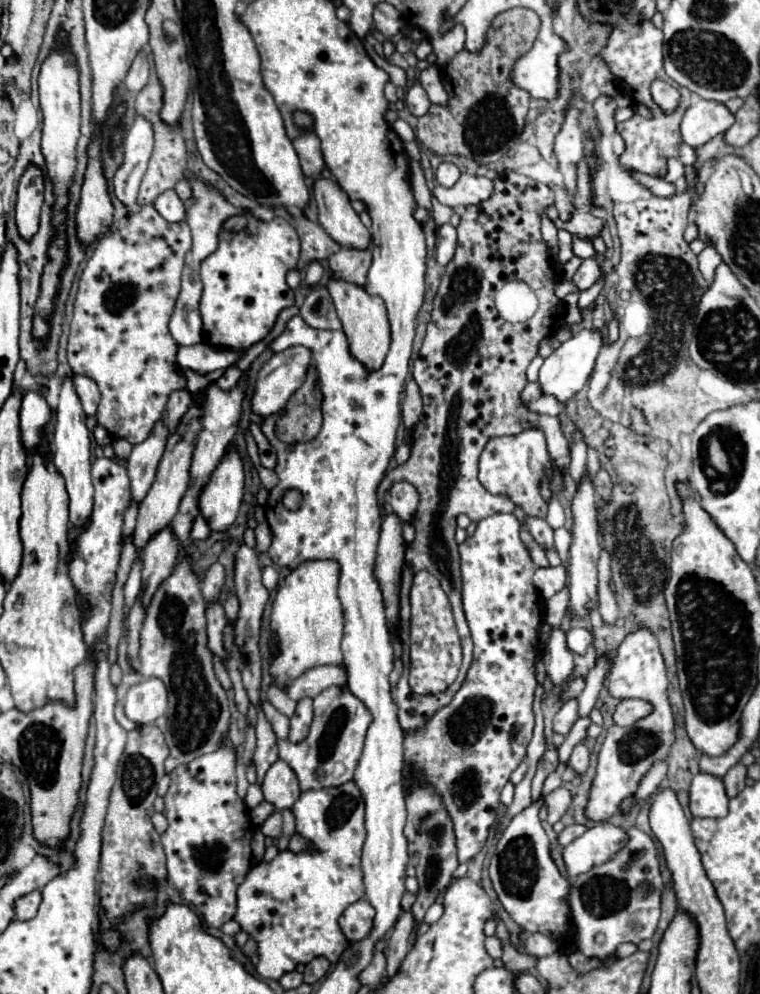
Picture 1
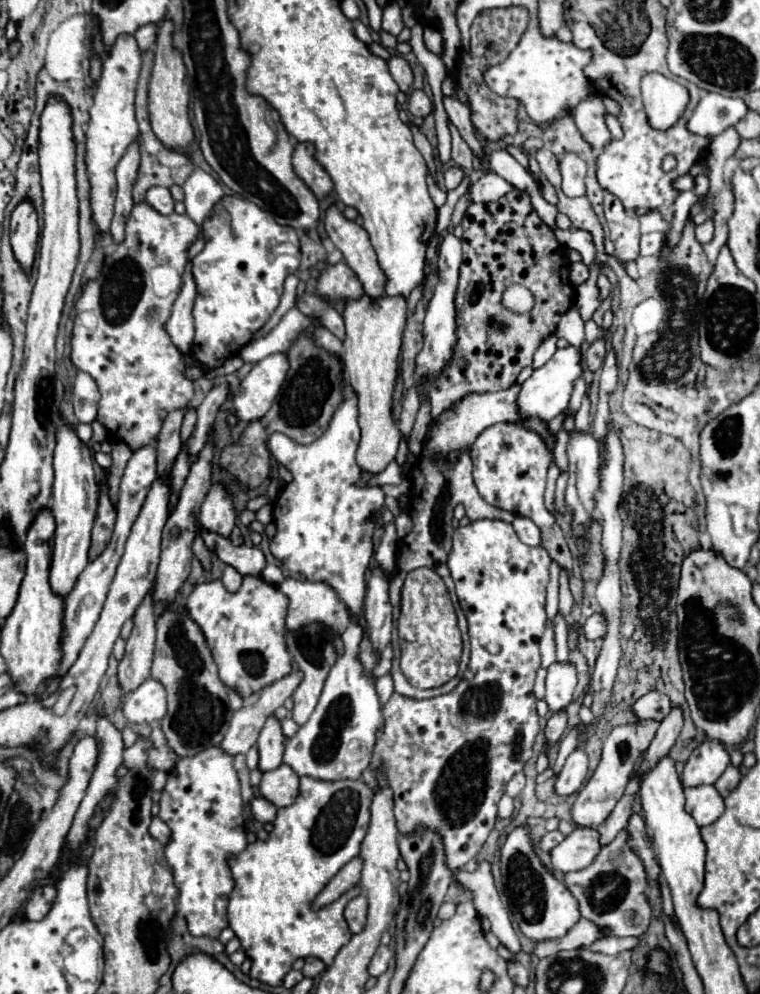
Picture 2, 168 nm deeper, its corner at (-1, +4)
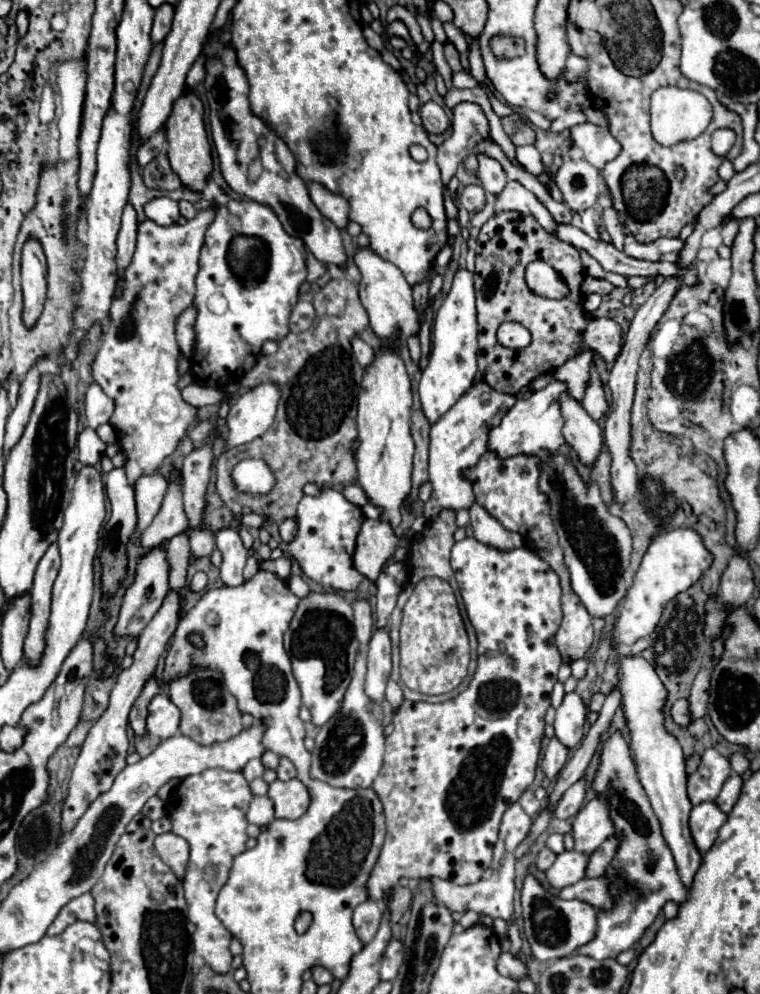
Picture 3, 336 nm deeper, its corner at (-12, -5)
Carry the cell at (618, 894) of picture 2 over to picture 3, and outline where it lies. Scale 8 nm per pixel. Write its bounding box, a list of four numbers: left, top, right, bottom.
[557,876,619,910]

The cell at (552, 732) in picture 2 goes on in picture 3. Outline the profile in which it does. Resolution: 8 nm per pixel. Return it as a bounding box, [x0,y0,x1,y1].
[541,738,569,780]

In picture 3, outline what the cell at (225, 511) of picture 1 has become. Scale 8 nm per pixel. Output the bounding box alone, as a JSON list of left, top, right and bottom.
[217,528,247,586]

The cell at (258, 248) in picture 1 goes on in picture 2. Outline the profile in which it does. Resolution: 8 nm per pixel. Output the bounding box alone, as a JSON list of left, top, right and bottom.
[192,195,301,367]

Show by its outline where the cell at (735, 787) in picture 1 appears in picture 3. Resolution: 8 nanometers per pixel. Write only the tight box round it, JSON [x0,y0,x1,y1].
[715,772,743,814]

